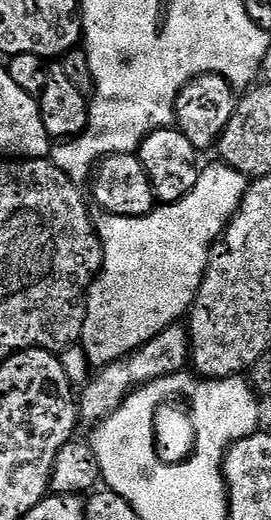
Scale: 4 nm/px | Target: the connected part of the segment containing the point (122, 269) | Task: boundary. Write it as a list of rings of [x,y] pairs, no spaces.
[[[214,161],[214,164],[207,164],[201,169],[198,180],[195,182],[194,188],[190,190],[182,199],[176,203],[168,206],[169,211],[172,212],[172,220],[180,226],[164,227],[160,224],[148,224],[155,221],[155,213],[146,214],[144,217],[131,216],[110,216],[107,214],[101,215],[101,220],[95,221],[96,230],[100,234],[100,241],[104,247],[104,264],[100,267],[99,272],[96,273],[92,287],[88,290],[86,297],[86,311],[84,314],[84,329],[79,338],[79,343],[84,344],[84,352],[90,359],[96,363],[96,366],[103,366],[112,364],[115,360],[119,360],[121,356],[127,356],[129,352],[133,352],[135,348],[140,348],[149,340],[157,336],[162,330],[166,330],[172,324],[177,323],[191,309],[192,302],[196,298],[196,291],[200,289],[201,280],[204,277],[205,270],[208,268],[208,260],[212,253],[212,247],[217,243],[220,236],[223,235],[224,229],[227,227],[227,222],[232,219],[233,213],[236,212],[240,205],[241,198],[245,194],[245,190],[249,186],[249,179],[240,171],[234,170],[228,164],[221,161]]]

